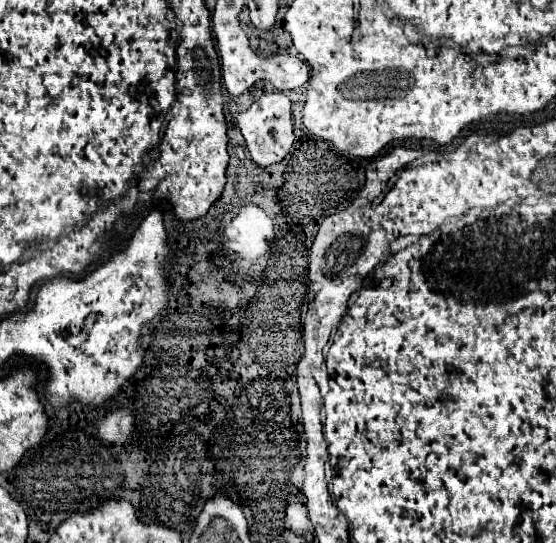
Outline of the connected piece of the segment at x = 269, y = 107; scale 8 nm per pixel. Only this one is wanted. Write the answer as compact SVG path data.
M271 91L271 93L261 95L247 111L243 111L235 117L235 121L241 127L241 133L245 137L247 151L251 153L251 159L259 167L269 167L273 163L279 163L289 153L289 149L295 141L293 121L291 121L291 107L293 107L293 103L289 101L287 95L283 95L279 91Z

